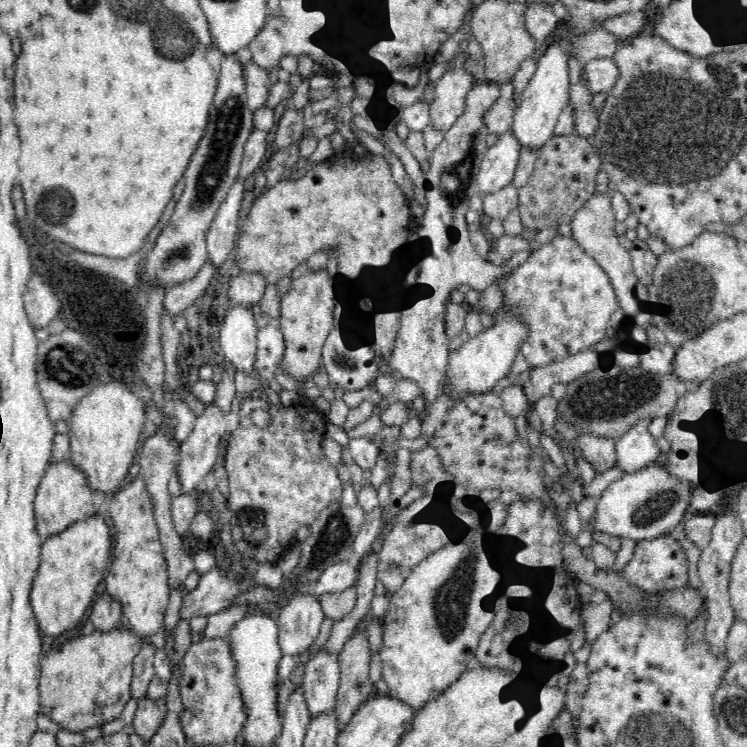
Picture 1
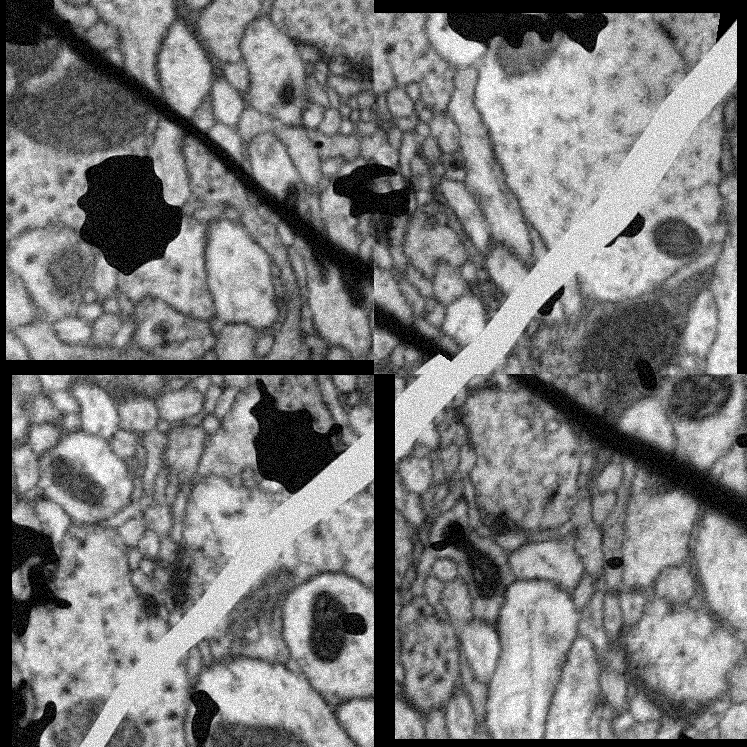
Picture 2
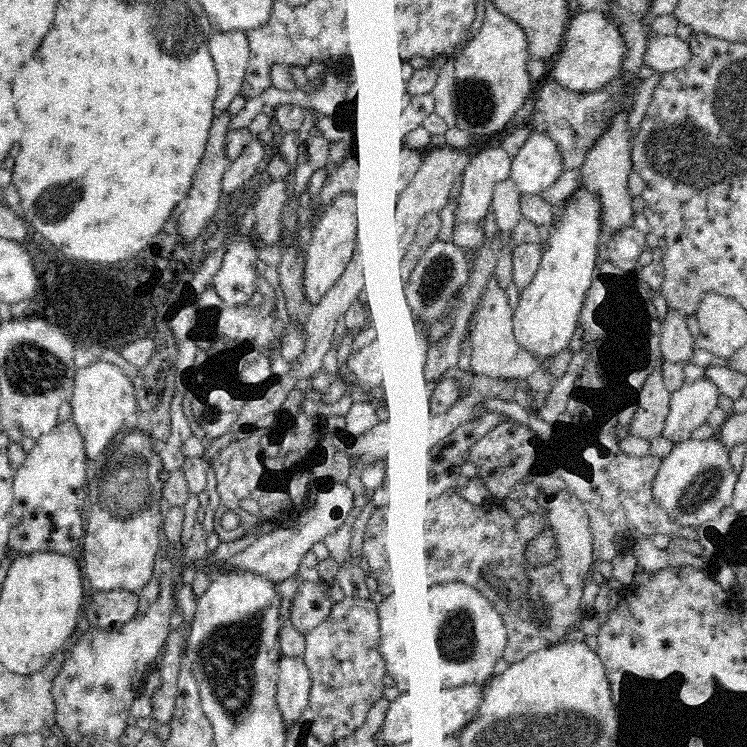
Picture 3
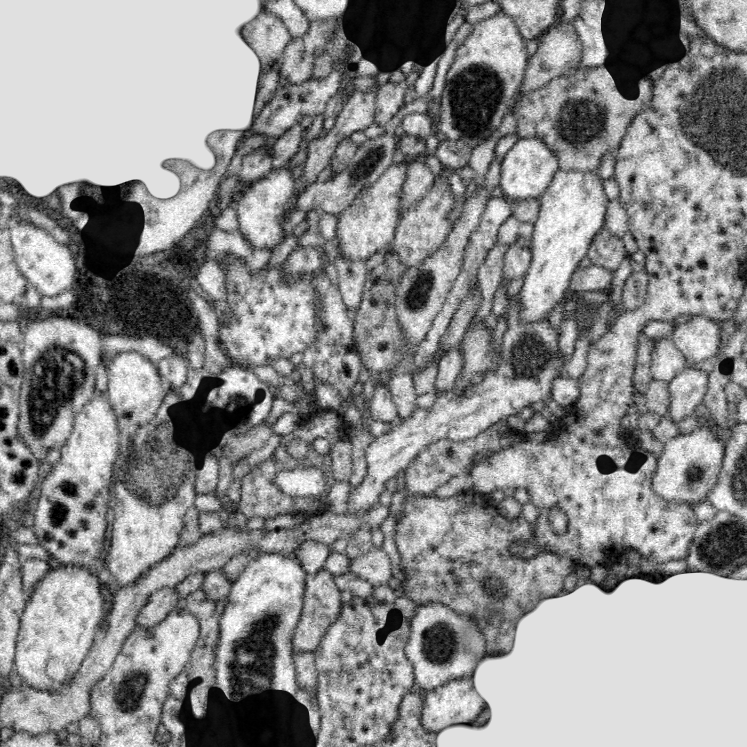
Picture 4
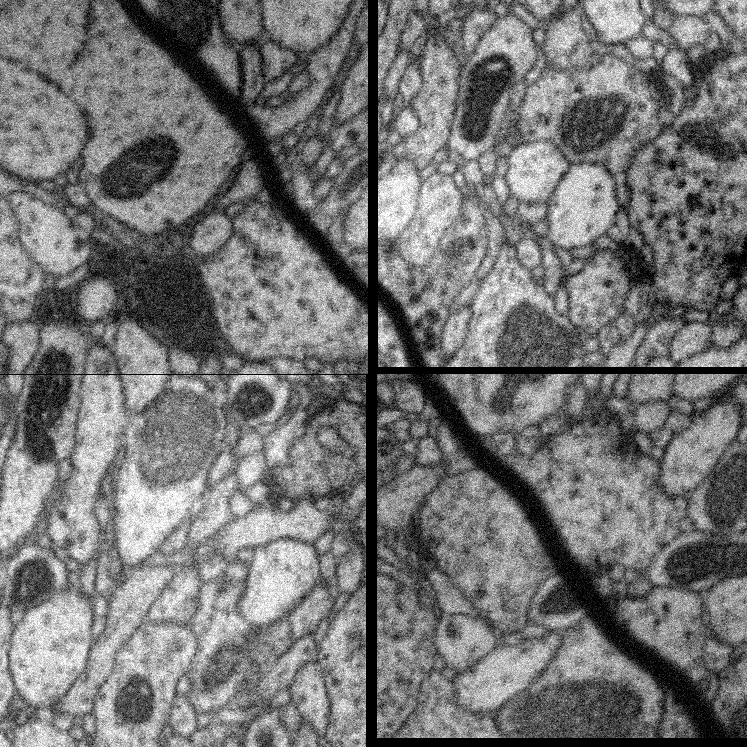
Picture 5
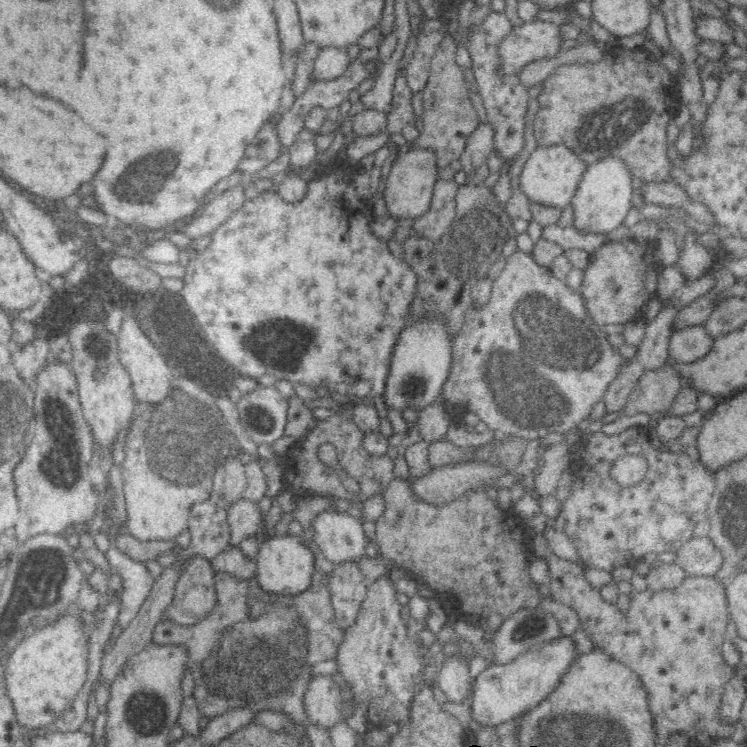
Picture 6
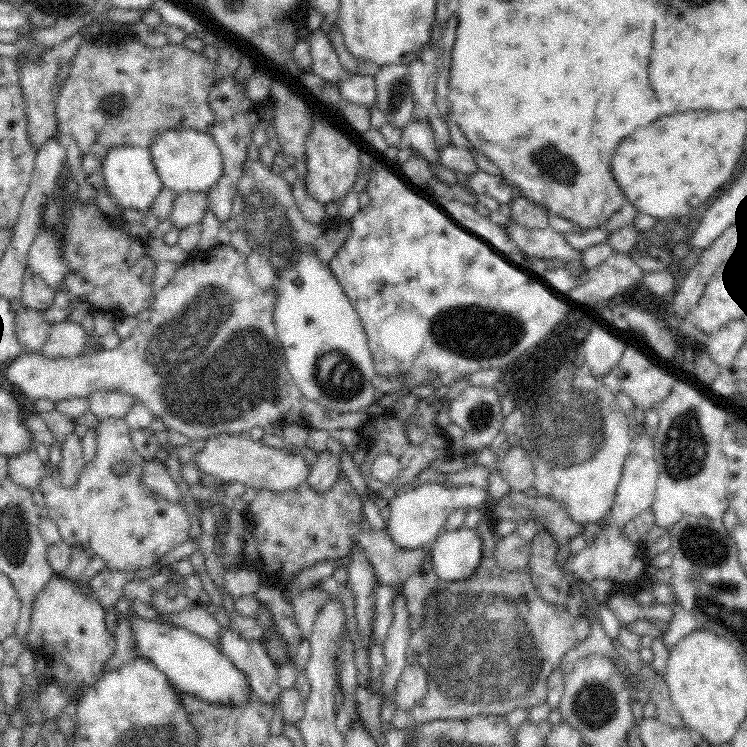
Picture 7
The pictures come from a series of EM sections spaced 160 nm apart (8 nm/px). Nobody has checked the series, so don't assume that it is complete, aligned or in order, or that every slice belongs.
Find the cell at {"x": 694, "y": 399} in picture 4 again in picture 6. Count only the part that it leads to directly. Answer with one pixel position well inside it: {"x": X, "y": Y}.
{"x": 746, "y": 357}

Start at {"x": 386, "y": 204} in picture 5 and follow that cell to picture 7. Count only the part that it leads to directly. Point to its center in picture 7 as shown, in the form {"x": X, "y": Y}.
{"x": 333, "y": 164}

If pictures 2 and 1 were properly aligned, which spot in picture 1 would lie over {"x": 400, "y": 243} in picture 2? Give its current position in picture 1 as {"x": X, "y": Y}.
{"x": 311, "y": 216}

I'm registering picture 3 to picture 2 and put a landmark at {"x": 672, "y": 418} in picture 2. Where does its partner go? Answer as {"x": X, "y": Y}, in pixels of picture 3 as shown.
{"x": 64, "y": 387}

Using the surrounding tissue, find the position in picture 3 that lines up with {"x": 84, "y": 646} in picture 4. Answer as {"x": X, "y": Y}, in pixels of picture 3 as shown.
{"x": 60, "y": 647}

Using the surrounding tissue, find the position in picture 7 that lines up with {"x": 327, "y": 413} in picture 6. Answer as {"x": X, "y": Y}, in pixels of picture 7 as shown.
{"x": 425, "y": 404}

